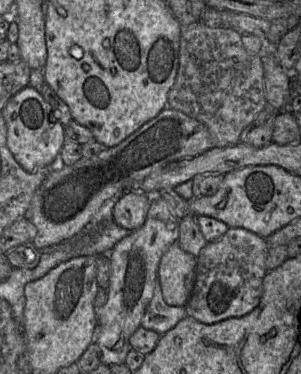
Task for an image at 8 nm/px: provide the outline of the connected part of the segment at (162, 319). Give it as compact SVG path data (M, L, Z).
M156 279L150 300L140 326L163 335L186 316L184 306L169 306L165 303L159 281Z

